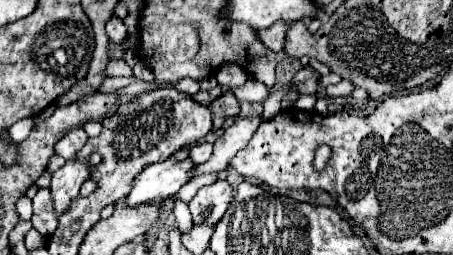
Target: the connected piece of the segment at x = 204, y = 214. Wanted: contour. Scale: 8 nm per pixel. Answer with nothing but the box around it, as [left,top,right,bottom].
[188,179,232,227]

